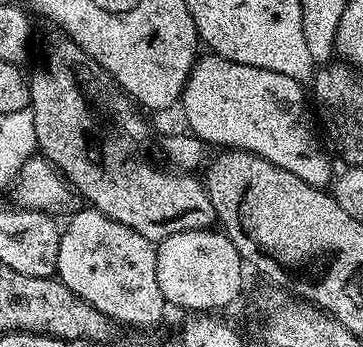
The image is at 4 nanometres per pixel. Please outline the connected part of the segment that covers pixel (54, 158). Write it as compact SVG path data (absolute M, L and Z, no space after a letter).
M57 34L45 52L45 69L34 76L30 75L28 81L37 152L65 177L76 195L78 192L85 196L86 205L154 242L171 238L171 234L183 234L191 230L204 232L214 227L217 215L211 206L211 198L205 192L204 183L198 177L196 180L196 175L170 170L168 167L156 168L149 160L125 160L121 164L121 128L131 139L143 139L145 124L141 121L142 113L111 79L107 70L100 68L74 40L64 34Z

